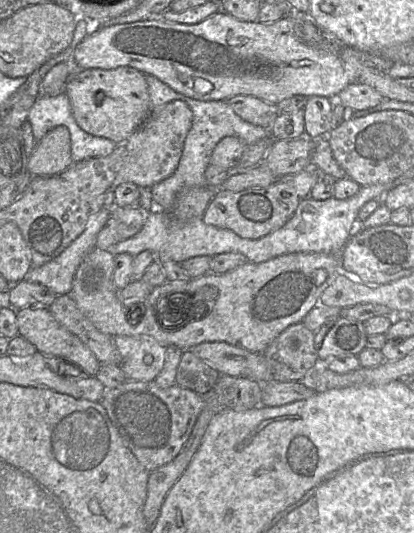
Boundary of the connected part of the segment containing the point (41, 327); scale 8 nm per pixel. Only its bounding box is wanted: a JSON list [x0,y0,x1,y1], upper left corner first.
[17,307,101,376]

